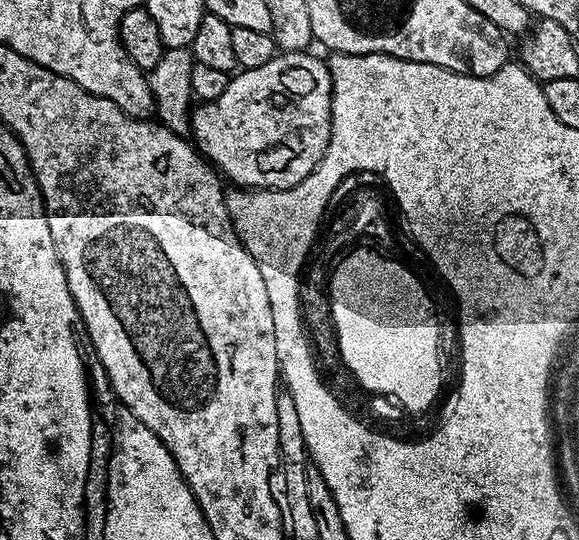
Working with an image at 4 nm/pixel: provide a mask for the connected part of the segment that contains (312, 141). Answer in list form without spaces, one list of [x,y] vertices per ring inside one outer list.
[[[281,51],[263,66],[237,71],[216,101],[201,103],[193,111],[190,136],[195,147],[236,183],[233,185],[244,190],[293,188],[322,162],[332,129],[332,79],[327,63],[310,53]]]

